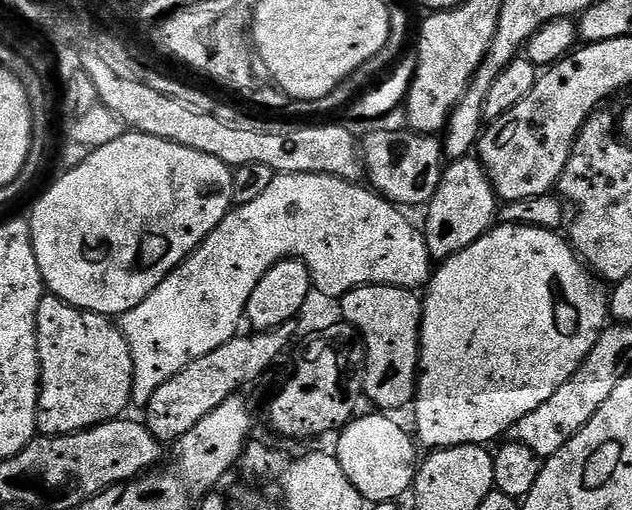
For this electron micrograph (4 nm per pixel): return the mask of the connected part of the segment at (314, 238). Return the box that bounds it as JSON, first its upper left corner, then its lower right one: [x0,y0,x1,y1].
[120,174,432,408]

